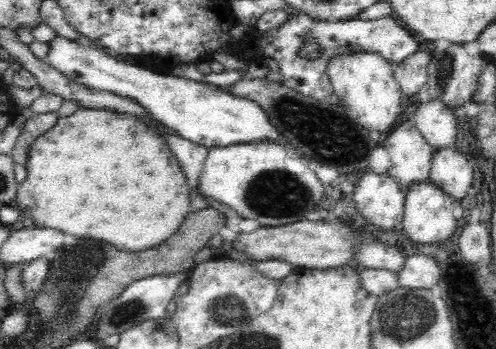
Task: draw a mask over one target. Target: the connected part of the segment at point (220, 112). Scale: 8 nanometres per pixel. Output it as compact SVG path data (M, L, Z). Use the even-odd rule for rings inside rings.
M54 36L47 42L46 63L64 75L70 82L78 83L88 89L112 93L128 98L145 108L154 121L177 132L183 139L207 149L253 142L256 140L280 140L276 128L268 122L262 108L246 98L236 98L214 88L210 83L194 82L187 78L160 76L160 72L151 67L132 64L124 58L115 56L106 50L86 46L77 40L63 36Z

